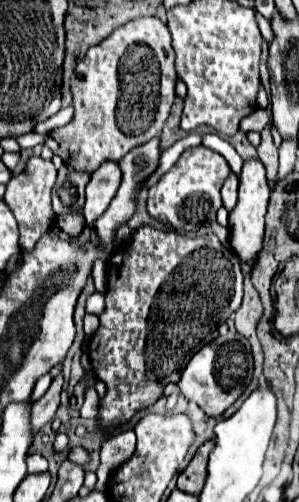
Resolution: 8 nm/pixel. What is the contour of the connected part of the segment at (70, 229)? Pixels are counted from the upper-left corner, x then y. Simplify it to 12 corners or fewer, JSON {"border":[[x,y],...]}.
{"border":[[58,216],[56,226],[68,236],[78,236],[84,216]]}

